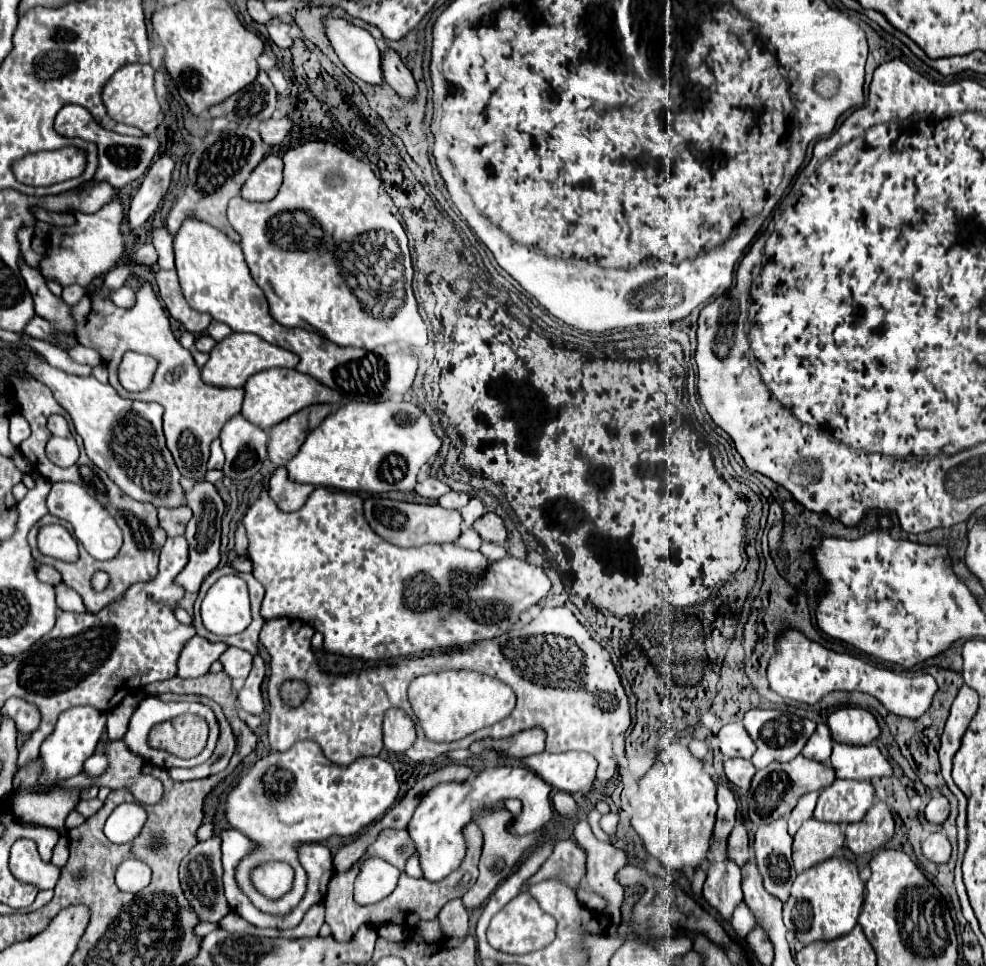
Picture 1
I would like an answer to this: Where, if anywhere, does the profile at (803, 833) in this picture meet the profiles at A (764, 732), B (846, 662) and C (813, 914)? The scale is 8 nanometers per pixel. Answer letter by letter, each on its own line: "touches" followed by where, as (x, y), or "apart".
A: apart
B: apart
C: touches (817, 863)

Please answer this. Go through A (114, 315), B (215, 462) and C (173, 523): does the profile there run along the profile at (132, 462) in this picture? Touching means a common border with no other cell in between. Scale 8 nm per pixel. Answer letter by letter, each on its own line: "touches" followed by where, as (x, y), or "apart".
A: touches (162, 422)
B: apart
C: touches (172, 508)

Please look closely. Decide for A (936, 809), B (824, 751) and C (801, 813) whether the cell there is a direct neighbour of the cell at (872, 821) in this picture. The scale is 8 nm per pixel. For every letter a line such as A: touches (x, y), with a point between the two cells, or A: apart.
A: apart
B: apart
C: apart

